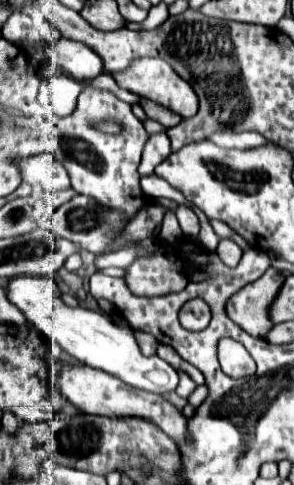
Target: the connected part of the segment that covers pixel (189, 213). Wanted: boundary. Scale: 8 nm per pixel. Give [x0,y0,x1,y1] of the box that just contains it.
[175,204,201,238]

